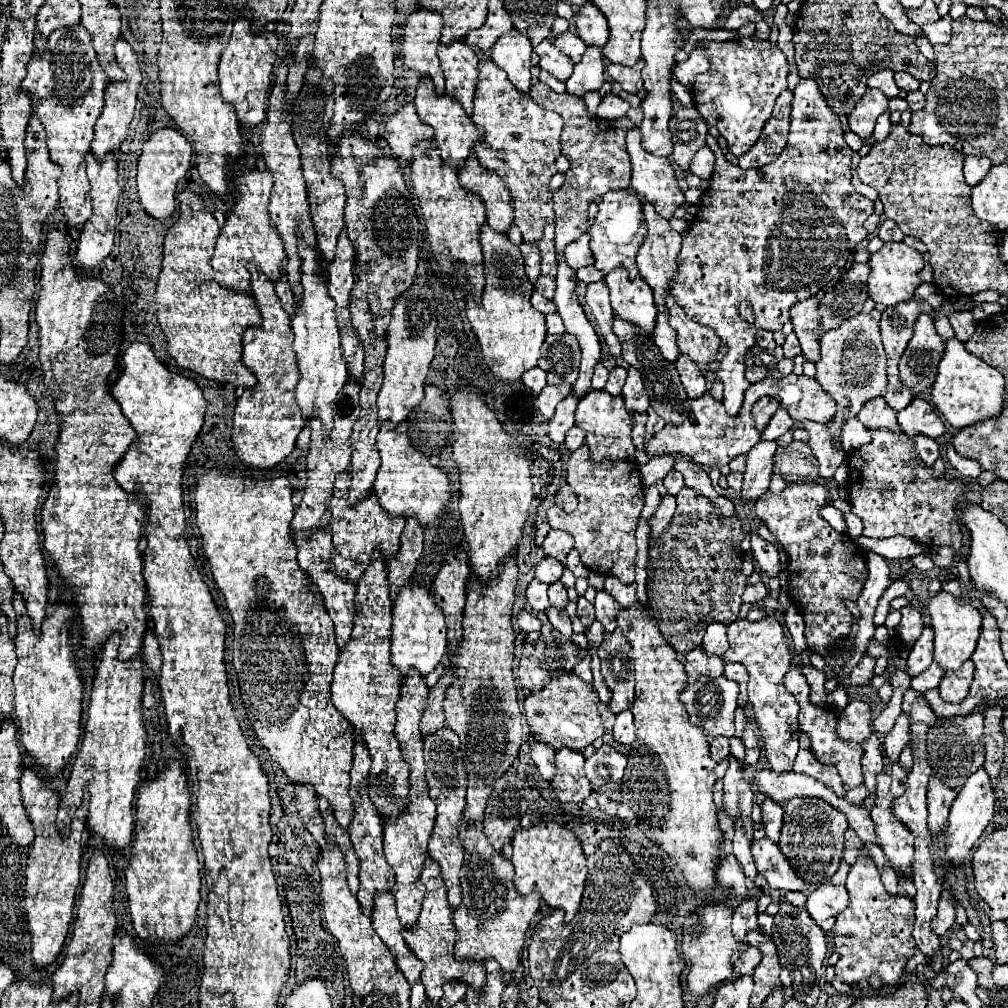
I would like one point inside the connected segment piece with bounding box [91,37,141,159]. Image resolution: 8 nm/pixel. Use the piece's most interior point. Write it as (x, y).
(111, 129)

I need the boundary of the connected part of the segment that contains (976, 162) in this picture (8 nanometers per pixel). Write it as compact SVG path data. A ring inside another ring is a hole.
M965 157L965 167L963 167L963 173L965 173L965 183L969 187L977 185L985 175L987 171L993 167L991 159L987 157Z

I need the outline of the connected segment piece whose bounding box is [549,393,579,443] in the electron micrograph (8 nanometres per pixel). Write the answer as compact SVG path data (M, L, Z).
M571 393L557 405L555 415L549 419L549 437L553 441L563 443L565 433L575 425L573 413L577 409L577 403L579 403L579 397L575 397L575 393Z

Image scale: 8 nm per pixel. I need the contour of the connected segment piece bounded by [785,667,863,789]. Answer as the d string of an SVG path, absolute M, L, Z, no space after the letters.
M791 667L789 673L785 675L785 687L793 693L797 703L801 705L801 711L799 711L799 727L803 733L809 735L811 739L811 751L813 755L825 763L825 765L835 765L841 779L843 779L843 787L845 789L853 789L853 787L859 787L863 783L863 773L861 773L861 757L863 757L863 749L861 745L857 743L851 743L851 741L845 741L837 735L837 711L833 711L831 707L817 707L809 701L809 685L805 681L805 677L801 675L801 671L797 667Z

